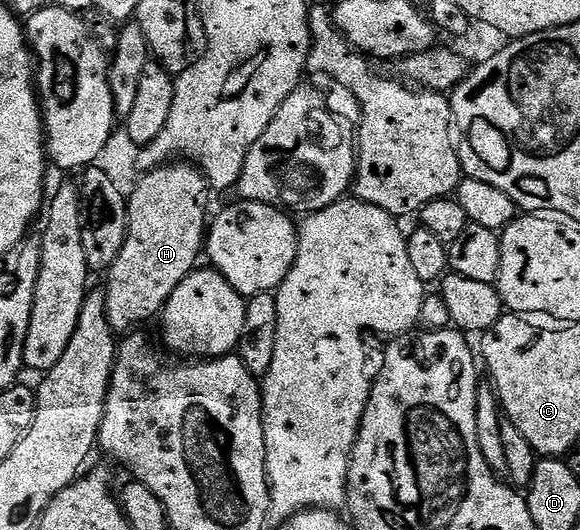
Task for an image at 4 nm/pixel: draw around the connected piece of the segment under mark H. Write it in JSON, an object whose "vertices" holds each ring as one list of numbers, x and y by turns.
{"vertices":[[169,161,159,167,151,168,136,179,127,196,128,236,122,245,122,253,118,253,114,265,106,272,108,287,103,290,106,317,113,331,128,333,139,328,136,326,146,322,151,315,159,316,164,310,166,301,174,293,174,289,190,272,197,270,199,263,196,262,199,261,200,255,202,259,202,252,206,247,204,206,208,203,208,186,210,186,208,176,188,161]]}

